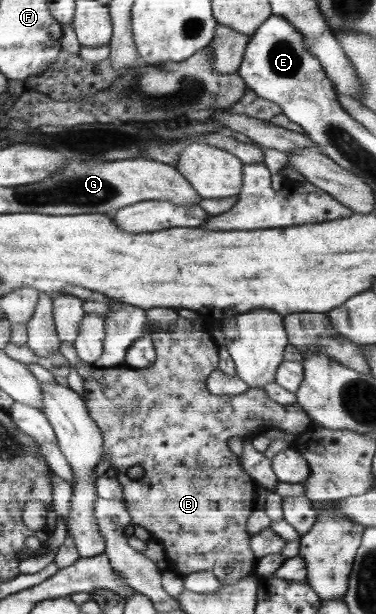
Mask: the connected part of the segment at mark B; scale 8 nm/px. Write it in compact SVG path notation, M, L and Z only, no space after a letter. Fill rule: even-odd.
M180 317L175 326L166 330L153 330L151 336L155 346L155 361L146 368L134 369L130 366L119 365L114 367L94 367L92 366L89 375L83 381L83 399L86 403L87 411L93 418L93 421L99 426L103 436L102 445L102 462L108 460L112 468L118 471L118 482L124 490L124 501L128 505L132 518L136 523L140 523L152 535L152 539L159 542L164 547L164 552L170 562L170 570L183 575L192 575L193 572L208 571L211 572L222 584L229 585L238 583L242 579L249 578L250 575L259 577L256 573L257 557L254 556L253 549L250 548L248 542L248 532L246 532L246 523L252 508L254 508L254 484L252 478L242 470L240 460L232 454L229 447L231 438L244 439L253 438L266 427L273 426L281 428L290 433L302 433L311 426L311 418L301 409L298 404L282 405L278 404L271 398L268 398L265 390L260 387L250 387L246 392L232 396L231 394L212 394L207 387L207 380L210 374L216 370L218 366L218 350L216 344L212 342L210 334L206 332L190 332L190 330L178 330L184 326L184 322L188 320ZM133 466L140 466L144 470L141 478L132 479L126 474L128 469Z

